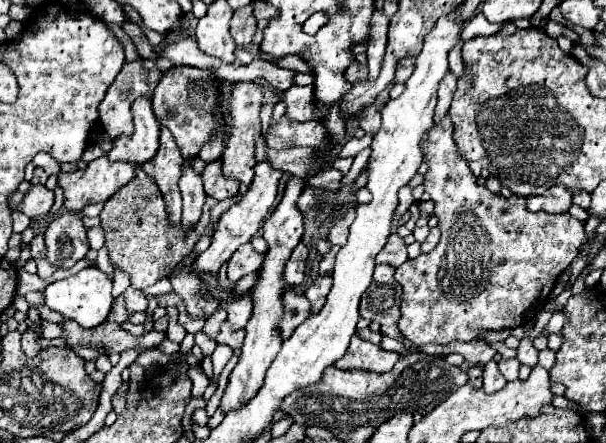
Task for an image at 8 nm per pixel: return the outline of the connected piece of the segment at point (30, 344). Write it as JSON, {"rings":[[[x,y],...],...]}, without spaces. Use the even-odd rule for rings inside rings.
{"rings":[[[27,331],[27,333],[23,335],[23,351],[27,353],[27,357],[31,357],[31,355],[39,353],[37,341],[39,341],[39,337],[37,337],[35,333],[31,333],[31,331]]]}

